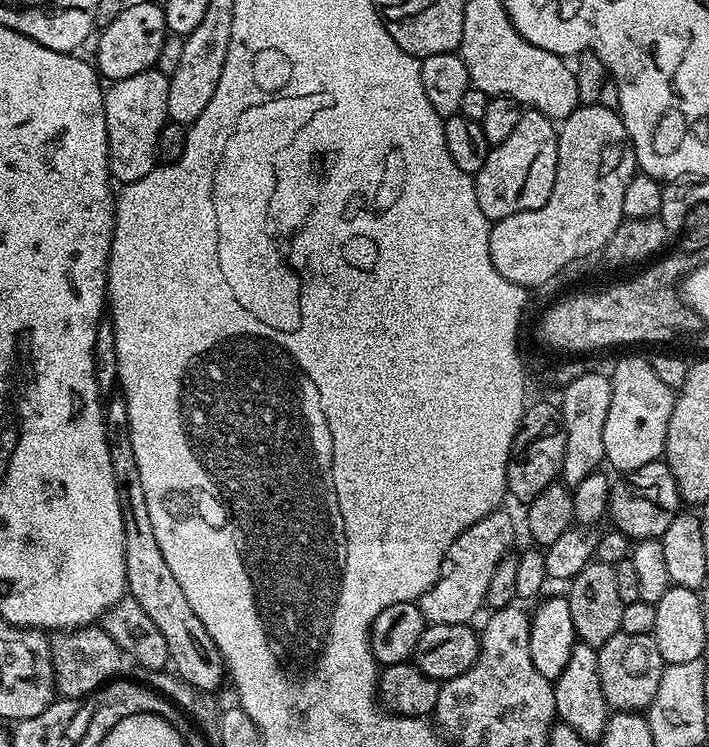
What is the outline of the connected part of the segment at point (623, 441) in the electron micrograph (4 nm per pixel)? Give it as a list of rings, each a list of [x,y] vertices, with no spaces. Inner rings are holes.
[[[640,356],[622,357],[610,371],[610,379],[610,410],[606,413],[606,426],[602,430],[604,459],[617,468],[617,473],[627,474],[638,470],[638,466],[646,466],[646,462],[663,457],[674,389],[654,374],[651,359],[643,360]]]

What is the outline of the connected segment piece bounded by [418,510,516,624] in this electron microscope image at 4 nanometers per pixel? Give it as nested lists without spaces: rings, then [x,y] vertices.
[[[504,510],[492,512],[474,522],[446,550],[439,578],[420,595],[419,605],[428,624],[468,624],[486,604],[486,590],[490,590],[490,577],[498,570],[498,562],[509,555],[516,528]]]

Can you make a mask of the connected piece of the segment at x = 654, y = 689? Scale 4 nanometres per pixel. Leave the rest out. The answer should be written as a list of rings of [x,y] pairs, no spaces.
[[[615,632],[598,650],[598,679],[602,681],[602,694],[606,698],[609,709],[618,712],[643,713],[654,702],[654,694],[658,694],[658,685],[662,682],[664,659],[658,654],[655,636],[646,634],[626,634]]]

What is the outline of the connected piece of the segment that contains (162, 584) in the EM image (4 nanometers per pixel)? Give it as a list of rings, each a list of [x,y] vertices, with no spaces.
[[[116,396],[105,405],[105,424],[107,440],[111,447],[110,460],[114,467],[115,484],[118,486],[119,502],[122,506],[123,529],[126,531],[127,593],[129,597],[146,611],[162,636],[166,639],[168,656],[176,663],[176,673],[196,689],[213,693],[226,680],[226,669],[217,644],[210,638],[206,626],[199,621],[190,607],[182,586],[175,581],[170,566],[163,558],[158,540],[154,538],[154,526],[151,525],[150,512],[146,507],[142,478],[139,477],[138,464],[134,459],[134,448],[130,443],[129,416],[125,400]]]

